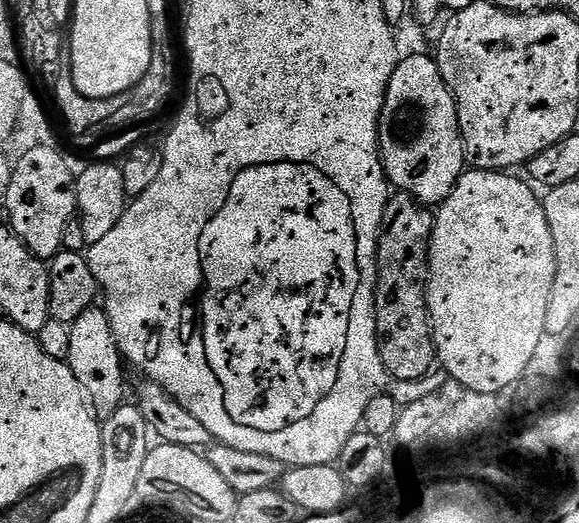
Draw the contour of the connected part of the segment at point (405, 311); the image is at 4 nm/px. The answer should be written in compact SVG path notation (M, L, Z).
M396 194L389 199L380 223L380 238L376 241L376 338L380 342L382 366L386 366L393 381L420 380L437 363L432 315L428 313L428 248L435 225L433 209L407 194Z

